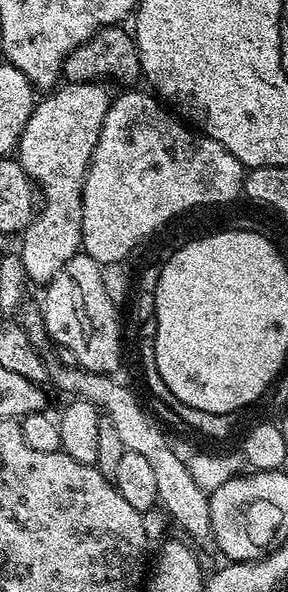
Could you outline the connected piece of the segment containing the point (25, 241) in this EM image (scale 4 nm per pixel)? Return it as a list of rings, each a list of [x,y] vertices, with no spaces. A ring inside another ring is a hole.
[[[104,82],[65,83],[49,91],[45,100],[44,97],[37,99],[36,109],[30,114],[30,122],[26,122],[26,130],[22,130],[18,159],[22,170],[26,170],[42,197],[36,216],[19,237],[18,255],[33,285],[46,286],[58,274],[58,270],[62,270],[62,266],[66,266],[66,262],[70,262],[70,258],[81,251],[82,190],[98,134],[102,134],[104,119],[114,99],[113,93],[108,93],[108,88],[109,85]]]

